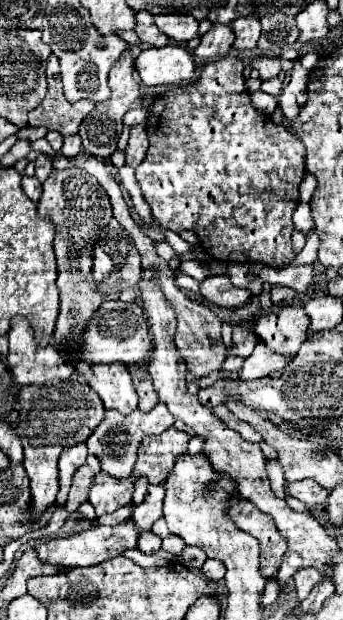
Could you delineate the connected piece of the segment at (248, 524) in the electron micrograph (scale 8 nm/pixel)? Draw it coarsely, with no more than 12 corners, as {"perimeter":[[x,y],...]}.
{"perimeter":[[248,500],[226,514],[260,542],[260,574],[276,578],[288,542]]}

